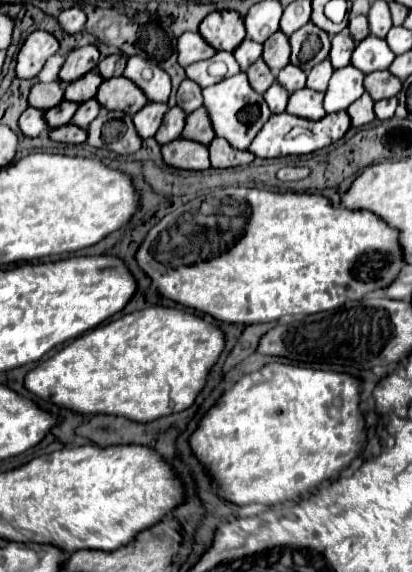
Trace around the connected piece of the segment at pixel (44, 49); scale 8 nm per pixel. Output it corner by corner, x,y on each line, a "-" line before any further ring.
34,31
26,37
24,45
18,51
16,63
16,77
18,79
32,79
36,77
46,59
58,51
58,41
48,31

